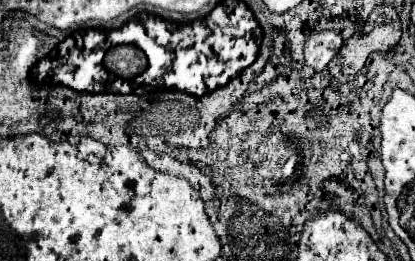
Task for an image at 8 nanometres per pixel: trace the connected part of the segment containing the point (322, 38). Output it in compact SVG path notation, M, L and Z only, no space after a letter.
M310 31L304 43L304 57L310 67L324 71L330 59L340 51L342 37L336 31Z

